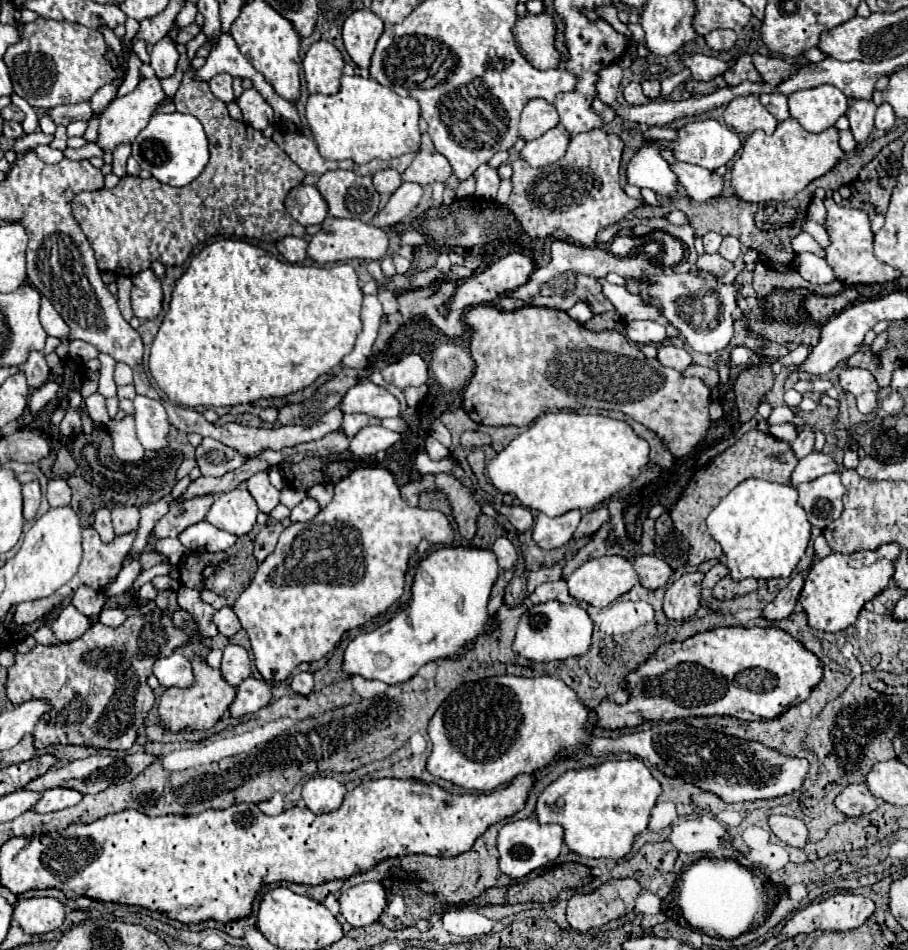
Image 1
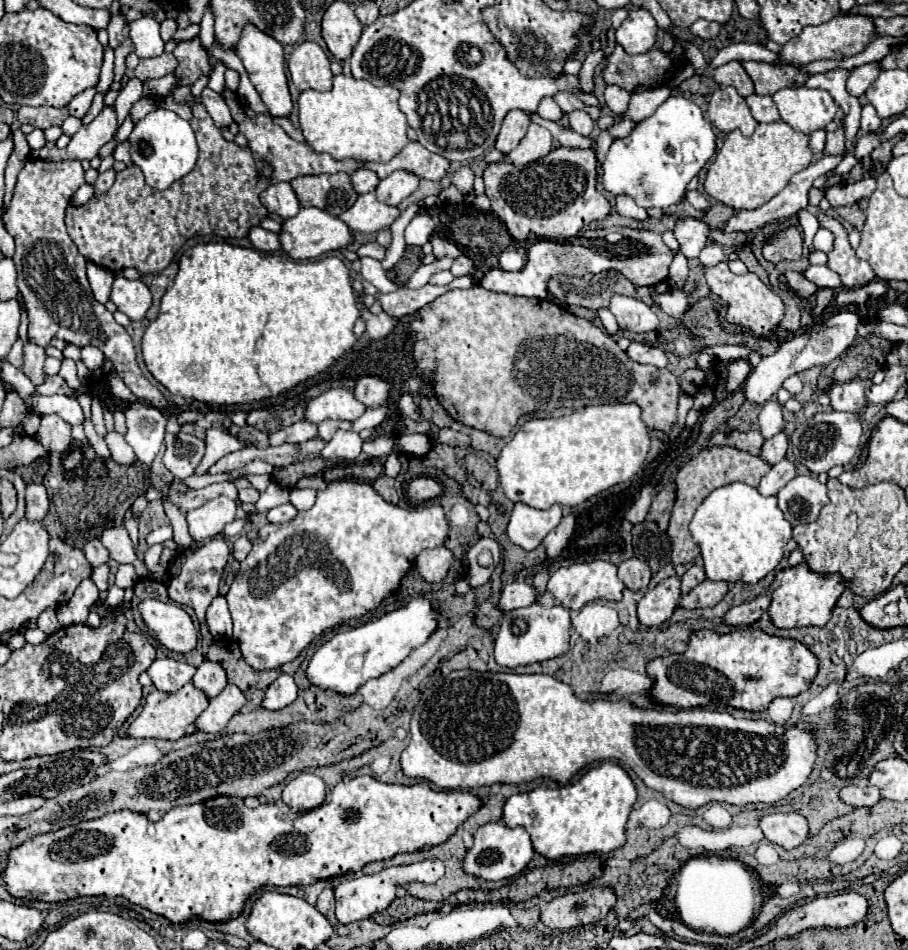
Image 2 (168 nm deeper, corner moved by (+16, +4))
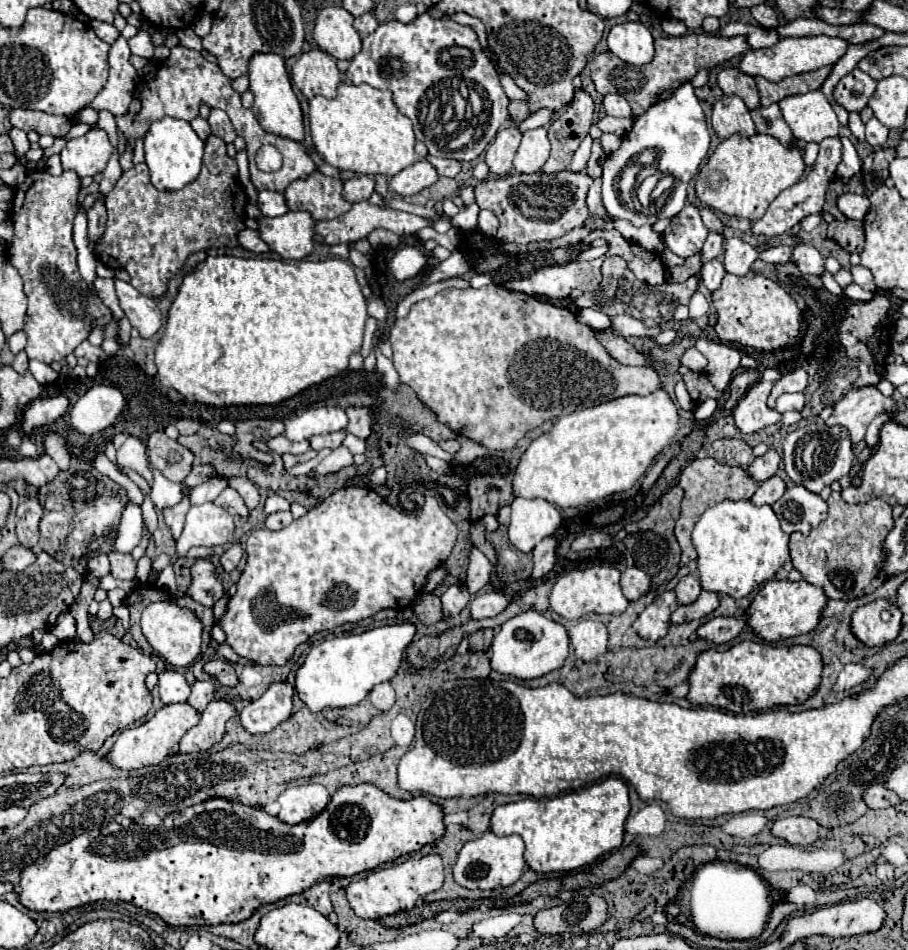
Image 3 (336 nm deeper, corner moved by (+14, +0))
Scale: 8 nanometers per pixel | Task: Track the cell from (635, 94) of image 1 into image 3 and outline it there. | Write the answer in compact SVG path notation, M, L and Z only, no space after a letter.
M606 94L604 96L604 110L608 116L618 116L618 118L630 118L632 116L630 104L620 94Z

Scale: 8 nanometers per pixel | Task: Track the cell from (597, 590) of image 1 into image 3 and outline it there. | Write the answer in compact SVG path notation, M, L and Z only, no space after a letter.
M594 566L560 576L550 594L550 608L566 620L578 620L586 614L622 614L628 608L628 600L620 590L620 572L616 568Z

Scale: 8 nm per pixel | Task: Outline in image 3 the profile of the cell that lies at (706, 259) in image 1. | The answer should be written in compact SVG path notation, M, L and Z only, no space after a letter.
M726 272L720 288L712 292L712 304L718 312L716 334L722 342L736 342L760 352L796 346L802 342L802 334L806 330L804 316L792 296L770 278L764 278L760 274L748 278Z

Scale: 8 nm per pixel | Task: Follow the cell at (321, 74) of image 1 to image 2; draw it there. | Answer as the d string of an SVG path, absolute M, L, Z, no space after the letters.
M302 42L288 58L288 68L294 86L302 90L330 90L332 72L326 52L316 42Z

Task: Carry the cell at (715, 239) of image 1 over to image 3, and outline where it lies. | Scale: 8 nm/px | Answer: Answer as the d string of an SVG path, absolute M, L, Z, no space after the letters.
M686 204L670 222L670 226L664 230L662 238L668 244L668 248L682 258L694 256L702 250L708 236L708 228L702 224L698 208L692 204Z

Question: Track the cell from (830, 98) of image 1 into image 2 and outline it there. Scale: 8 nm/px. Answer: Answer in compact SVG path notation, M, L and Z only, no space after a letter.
M784 88L776 92L774 102L780 110L780 118L790 124L796 132L812 134L814 130L824 130L828 122L834 120L838 104L824 90L812 88Z

